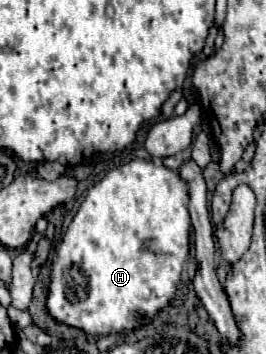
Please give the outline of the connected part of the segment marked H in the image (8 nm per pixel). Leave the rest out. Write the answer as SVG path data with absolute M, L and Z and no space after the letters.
M135 158L109 170L105 178L87 192L61 240L57 258L51 264L51 282L45 304L51 318L91 336L127 334L139 320L143 320L143 316L155 318L175 296L175 286L181 280L181 270L189 256L191 218L187 202L189 194L179 174L165 166L155 166L151 160Z

